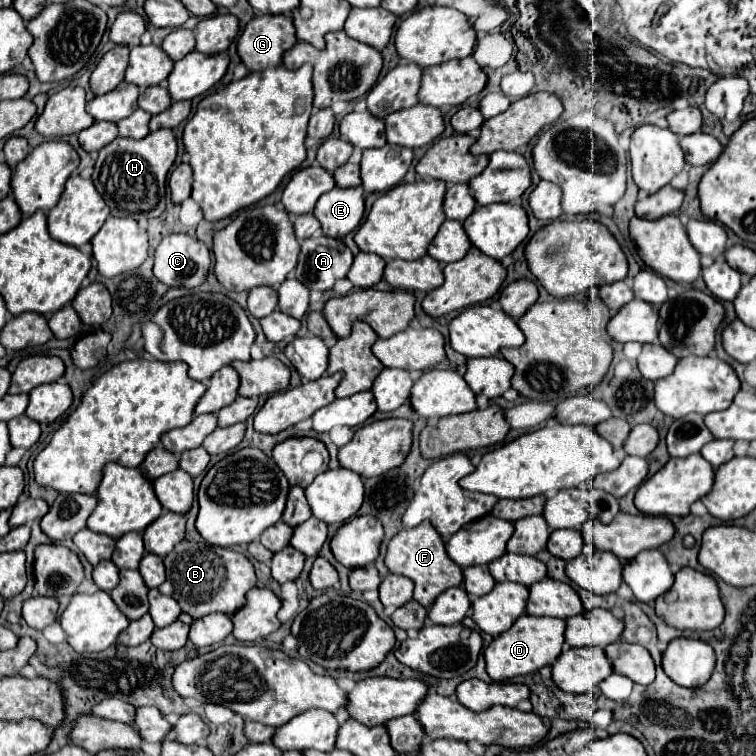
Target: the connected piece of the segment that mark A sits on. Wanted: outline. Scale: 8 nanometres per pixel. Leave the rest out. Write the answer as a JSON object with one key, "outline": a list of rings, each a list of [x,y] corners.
{"outline":[[[311,236],[301,244],[295,278],[309,290],[331,290],[335,280],[345,278],[353,264],[351,250],[335,238]]]}

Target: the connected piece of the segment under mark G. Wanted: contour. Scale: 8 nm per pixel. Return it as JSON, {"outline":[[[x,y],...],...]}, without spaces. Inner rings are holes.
{"outline":[[[255,16],[243,30],[237,52],[247,70],[277,66],[285,50],[295,44],[295,26],[287,16]]]}

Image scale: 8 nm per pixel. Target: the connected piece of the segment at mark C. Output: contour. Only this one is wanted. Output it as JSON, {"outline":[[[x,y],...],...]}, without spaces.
{"outline":[[[169,234],[155,250],[153,274],[167,286],[197,288],[205,282],[211,266],[209,248],[197,238]]]}

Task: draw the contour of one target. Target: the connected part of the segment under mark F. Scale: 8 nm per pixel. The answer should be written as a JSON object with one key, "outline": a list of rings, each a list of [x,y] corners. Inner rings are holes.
{"outline":[[[421,522],[417,528],[401,530],[399,534],[395,534],[387,546],[385,566],[389,568],[389,572],[407,576],[415,582],[413,600],[417,600],[425,608],[429,608],[441,592],[453,586],[461,586],[463,582],[463,570],[447,556],[445,544],[431,526],[431,522]]]}

